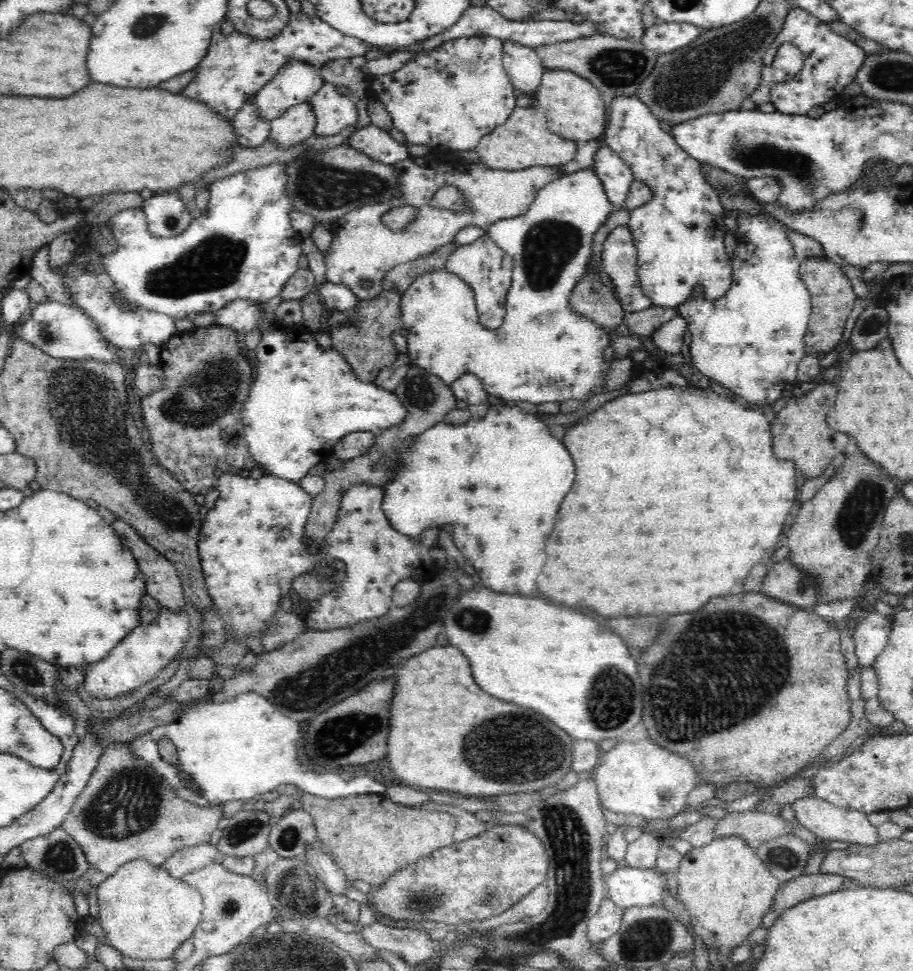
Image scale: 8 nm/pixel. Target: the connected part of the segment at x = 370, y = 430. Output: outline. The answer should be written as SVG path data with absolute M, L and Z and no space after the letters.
M248 299L232 300L213 314L214 326L232 328L238 334L250 334L256 328L262 331L257 347L256 380L245 400L241 423L248 449L264 474L300 483L316 464L324 462L331 455L333 446L342 436L375 436L390 426L402 424L404 416L407 416L408 411L395 392L389 392L372 382L359 380L343 354L336 348L321 348L314 334L305 326L298 331L293 326L283 325L275 318L270 322L260 310L260 303Z

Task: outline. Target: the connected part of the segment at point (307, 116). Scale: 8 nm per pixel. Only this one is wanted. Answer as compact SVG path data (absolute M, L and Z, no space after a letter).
M306 101L288 108L280 118L270 121L270 134L272 139L283 148L292 148L314 135L316 129L316 115L312 103Z

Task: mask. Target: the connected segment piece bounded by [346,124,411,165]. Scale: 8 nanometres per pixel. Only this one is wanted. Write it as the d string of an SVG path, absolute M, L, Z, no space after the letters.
M372 124L356 130L346 144L384 164L394 165L411 157L407 146L396 142L389 131Z

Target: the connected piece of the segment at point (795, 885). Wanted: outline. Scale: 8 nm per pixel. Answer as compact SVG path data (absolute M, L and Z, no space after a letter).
M806 874L793 880L782 883L774 898L771 908L772 913L782 913L788 908L793 908L796 904L824 896L830 892L838 892L844 882L848 880L838 874Z

